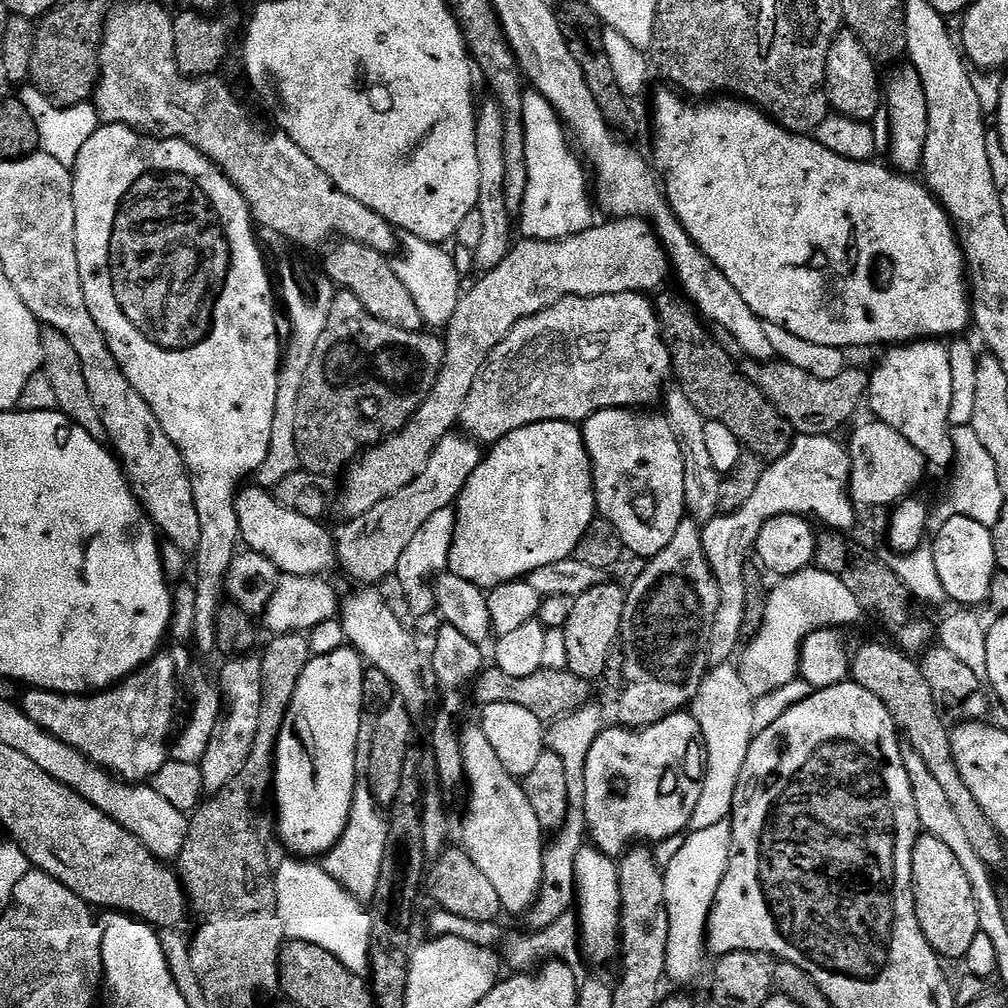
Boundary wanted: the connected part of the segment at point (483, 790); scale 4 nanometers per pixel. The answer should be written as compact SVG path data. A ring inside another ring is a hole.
M472 722L468 729L460 732L460 756L464 759L466 788L468 784L468 809L464 812L464 841L462 841L464 853L468 855L470 862L474 862L474 866L478 866L478 870L482 870L482 874L486 874L487 880L498 893L501 909L505 913L527 913L540 895L544 873L546 830L538 822L538 814L534 814L530 798L526 798L523 783L504 769L494 746L490 746L490 738L486 738L479 723Z

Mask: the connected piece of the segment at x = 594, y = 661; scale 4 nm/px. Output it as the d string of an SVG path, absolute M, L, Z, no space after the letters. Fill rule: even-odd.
M605 582L586 590L586 594L573 599L570 618L563 630L566 638L567 669L578 674L578 678L595 682L603 677L611 647L620 638L625 595L623 587L620 589L616 584Z

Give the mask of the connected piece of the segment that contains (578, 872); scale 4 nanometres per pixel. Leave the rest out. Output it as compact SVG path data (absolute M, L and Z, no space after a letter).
M585 846L578 850L574 858L574 874L576 875L574 900L578 905L583 947L589 957L597 956L600 960L608 960L612 955L615 957L620 946L620 870L617 861L604 852L598 851L595 846Z

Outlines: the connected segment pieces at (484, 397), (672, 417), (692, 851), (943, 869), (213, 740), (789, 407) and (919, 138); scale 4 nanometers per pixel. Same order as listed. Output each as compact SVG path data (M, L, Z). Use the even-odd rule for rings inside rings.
M631 292L630 294L610 294L609 296L567 296L564 300L559 300L554 306L547 308L546 311L527 316L525 320L518 322L518 326L514 326L514 330L510 330L510 334L505 340L488 355L488 360L482 366L478 378L474 378L474 390L470 390L470 394L466 397L466 406L462 406L459 427L481 445L491 446L497 444L502 438L506 438L506 434L510 434L522 426L530 426L543 420L583 422L602 410L611 408L636 410L641 406L652 406L656 399L659 401L665 395L664 383L668 379L671 381L673 376L672 359L660 333L660 319L656 317L656 306L647 295Z
M673 387L673 392L671 392L672 389L667 393L666 399L663 401L663 404L665 404L662 412L663 415L667 416L682 450L682 470L686 478L684 506L687 515L695 520L697 524L703 526L709 520L713 520L720 512L718 490L720 489L722 473L714 470L714 462L711 461L710 453L706 447L704 416L698 414L698 410L694 410L694 402L690 402L690 398L686 398L686 394L680 387Z
M728 820L717 822L715 826L709 826L707 830L688 832L685 836L671 836L655 845L656 863L666 866L663 869L664 893L666 894L666 910L670 914L670 942L666 946L666 966L668 967L667 979L671 983L673 980L676 984L692 984L704 972L704 966L700 963L702 937L708 930L708 914L716 901L716 888L722 886L722 878L726 874L731 845L732 825Z
M927 834L917 836L912 855L912 889L918 926L926 934L926 942L945 961L963 961L975 936L981 932L978 906L974 902L974 890L970 890L970 878L966 878L966 870L962 870L958 857L946 842Z
M236 654L224 664L220 672L219 687L222 689L222 711L220 719L210 734L210 746L200 760L204 791L217 794L238 778L250 750L254 750L254 738L258 734L258 718L262 718L262 666L256 654Z
M713 323L710 331L716 338L716 343L730 354L736 361L740 373L749 380L767 400L782 413L790 422L793 433L801 436L832 436L836 431L859 410L865 403L868 394L869 373L859 372L855 366L845 368L838 378L823 380L814 378L814 374L806 374L806 370L798 370L798 366L790 366L786 361L773 358L770 360L752 360L744 355L738 342L734 342L734 334L726 330L726 326Z
M910 62L893 63L883 73L882 104L888 111L891 167L901 174L919 173L924 163L928 115L926 114L926 92L922 86L922 78L918 78L916 67Z

